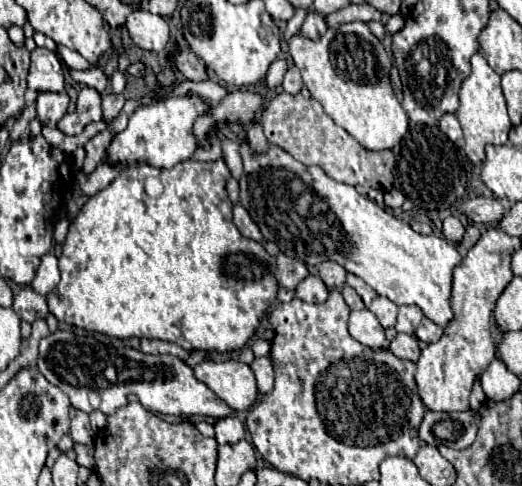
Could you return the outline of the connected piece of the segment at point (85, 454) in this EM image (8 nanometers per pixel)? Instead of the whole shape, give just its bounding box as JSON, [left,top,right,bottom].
[73,443,95,469]

